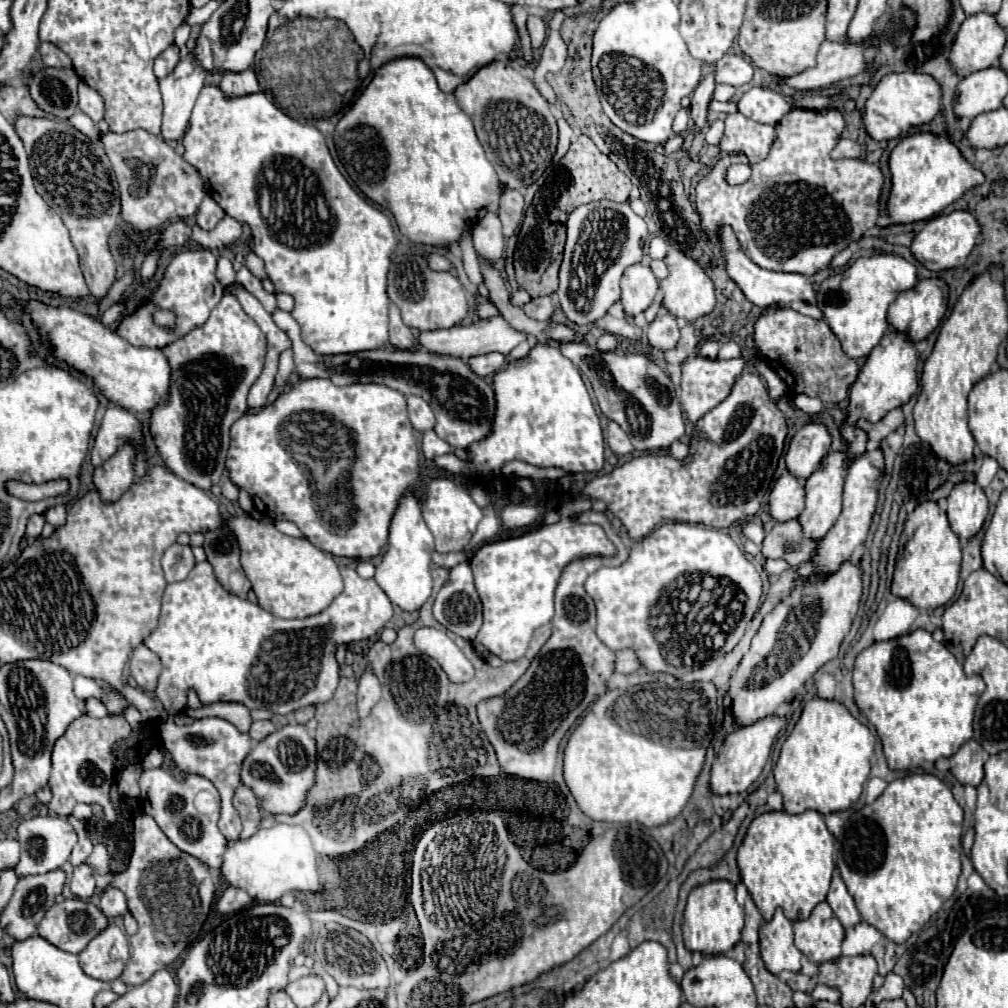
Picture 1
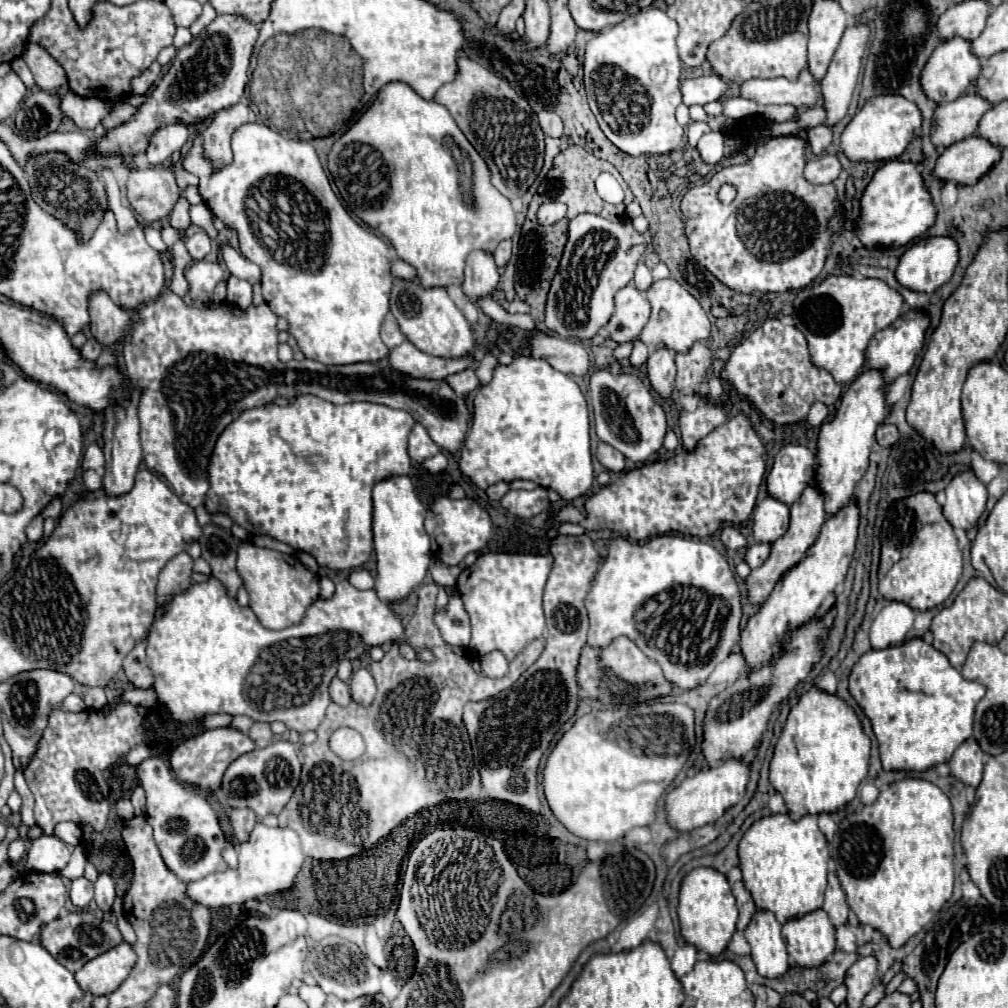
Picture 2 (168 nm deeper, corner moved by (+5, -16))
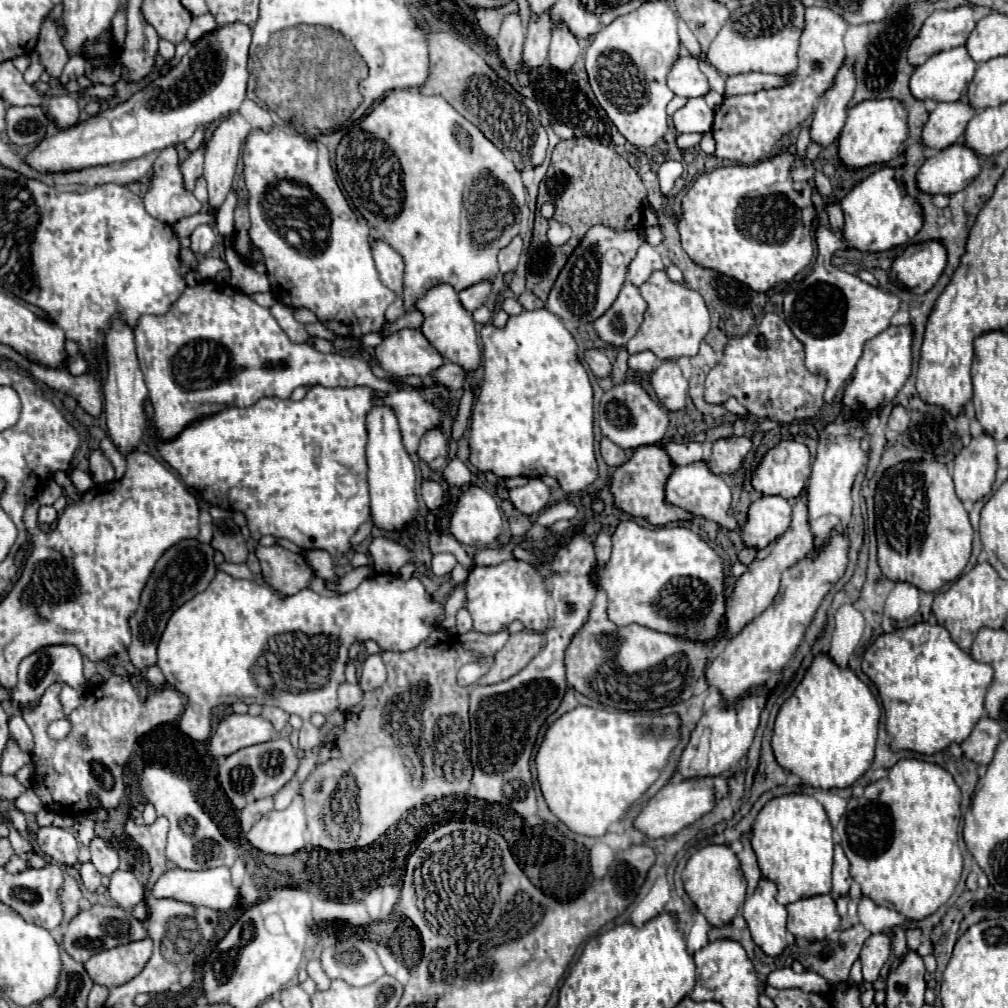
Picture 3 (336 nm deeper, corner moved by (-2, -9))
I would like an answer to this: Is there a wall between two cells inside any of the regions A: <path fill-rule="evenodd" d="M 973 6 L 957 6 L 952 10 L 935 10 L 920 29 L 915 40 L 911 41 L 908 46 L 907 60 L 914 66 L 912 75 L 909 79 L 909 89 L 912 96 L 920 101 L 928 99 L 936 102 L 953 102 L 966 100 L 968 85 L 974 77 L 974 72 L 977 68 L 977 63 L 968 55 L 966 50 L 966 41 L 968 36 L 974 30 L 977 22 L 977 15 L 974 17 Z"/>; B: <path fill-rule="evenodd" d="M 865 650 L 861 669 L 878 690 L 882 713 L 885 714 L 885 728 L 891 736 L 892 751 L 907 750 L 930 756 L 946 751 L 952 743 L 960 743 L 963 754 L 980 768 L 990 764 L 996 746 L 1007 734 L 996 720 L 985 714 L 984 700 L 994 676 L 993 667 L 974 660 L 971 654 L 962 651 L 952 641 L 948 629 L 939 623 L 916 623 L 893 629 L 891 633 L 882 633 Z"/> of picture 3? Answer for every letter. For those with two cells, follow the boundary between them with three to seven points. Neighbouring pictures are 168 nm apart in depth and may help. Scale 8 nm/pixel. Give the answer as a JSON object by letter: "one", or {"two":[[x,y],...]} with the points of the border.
{"A":{"two":[[964,46],[956,45],[953,48],[936,52],[914,68]]},"B":{"two":[[985,715],[975,723],[969,734],[960,743]]}}

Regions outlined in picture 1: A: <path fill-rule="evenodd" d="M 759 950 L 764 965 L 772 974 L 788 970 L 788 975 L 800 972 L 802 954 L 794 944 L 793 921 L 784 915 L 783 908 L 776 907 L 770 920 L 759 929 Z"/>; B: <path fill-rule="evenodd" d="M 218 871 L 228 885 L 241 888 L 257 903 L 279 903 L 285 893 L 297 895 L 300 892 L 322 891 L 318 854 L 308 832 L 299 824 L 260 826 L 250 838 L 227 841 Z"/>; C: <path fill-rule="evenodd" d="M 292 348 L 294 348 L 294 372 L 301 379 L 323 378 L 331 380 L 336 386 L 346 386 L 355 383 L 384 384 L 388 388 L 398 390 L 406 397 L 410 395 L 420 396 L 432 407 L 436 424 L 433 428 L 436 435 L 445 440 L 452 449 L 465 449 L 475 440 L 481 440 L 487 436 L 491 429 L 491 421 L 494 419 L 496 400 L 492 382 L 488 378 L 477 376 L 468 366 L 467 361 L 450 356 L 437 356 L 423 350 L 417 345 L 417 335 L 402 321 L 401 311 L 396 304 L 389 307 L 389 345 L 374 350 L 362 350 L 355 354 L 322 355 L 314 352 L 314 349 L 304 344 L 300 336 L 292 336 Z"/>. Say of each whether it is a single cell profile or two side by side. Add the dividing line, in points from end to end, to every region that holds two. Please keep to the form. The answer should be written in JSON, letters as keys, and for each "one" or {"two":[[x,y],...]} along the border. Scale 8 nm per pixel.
{"A":"one","B":"one","C":{"two":[[389,345],[391,344],[401,349],[409,349],[416,345]]}}

